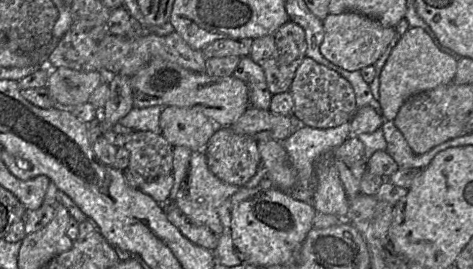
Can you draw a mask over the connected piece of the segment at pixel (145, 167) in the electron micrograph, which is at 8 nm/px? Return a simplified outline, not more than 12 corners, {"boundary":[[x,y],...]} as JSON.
{"boundary":[[108,131],[146,182],[173,173],[173,146],[149,131]]}

